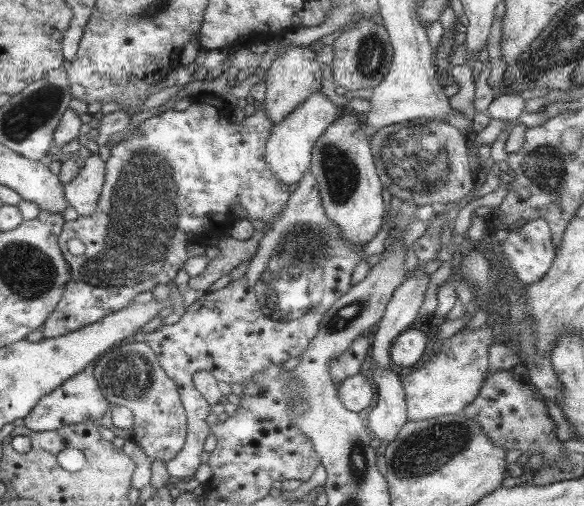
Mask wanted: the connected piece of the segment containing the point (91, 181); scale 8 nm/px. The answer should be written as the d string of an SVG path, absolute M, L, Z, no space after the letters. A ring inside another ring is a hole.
M98 153L98 155L89 156L76 177L62 187L64 197L68 200L69 205L76 209L79 216L88 217L96 211L105 179L106 157Z

